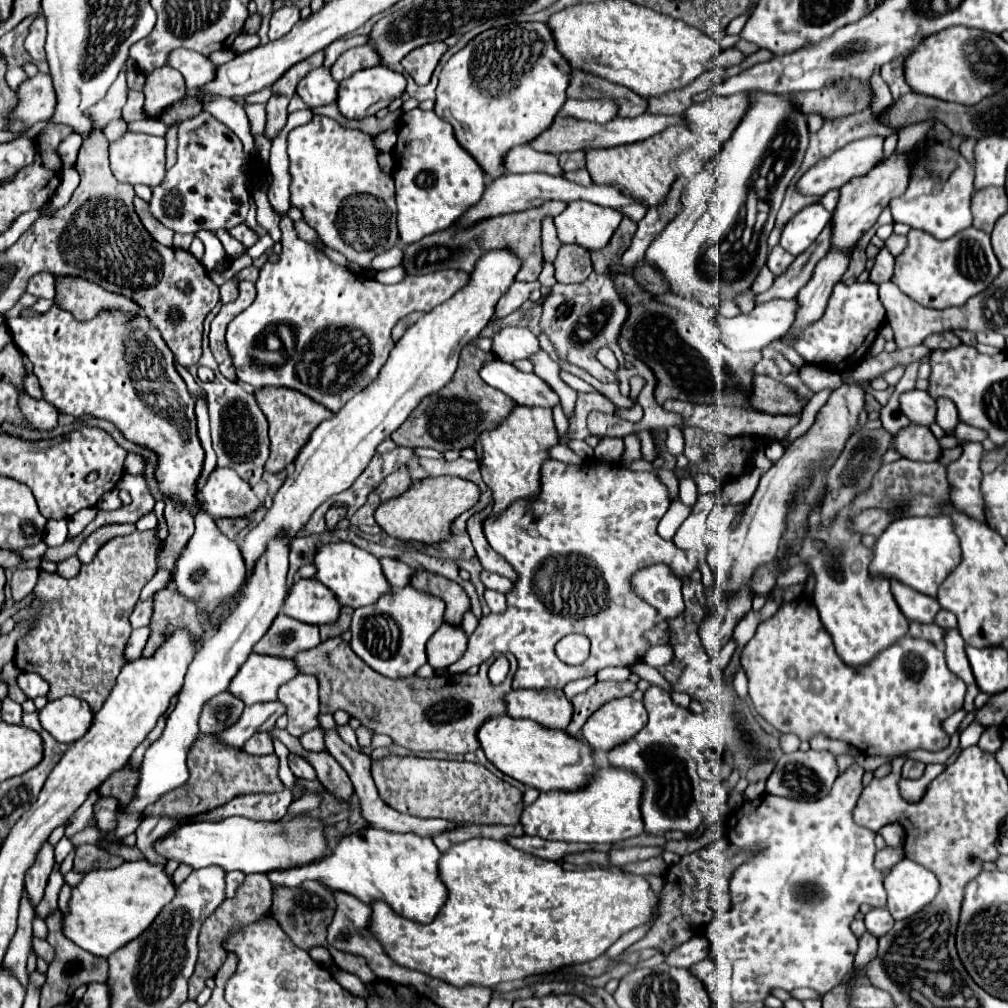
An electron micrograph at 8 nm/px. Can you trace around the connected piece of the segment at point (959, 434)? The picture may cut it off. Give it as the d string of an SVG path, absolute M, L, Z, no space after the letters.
M959 422L959 424L955 426L953 434L955 434L957 440L971 440L971 442L983 442L983 440L987 438L985 432L977 430L977 428L973 428L973 426L967 426L967 424L963 424L963 422Z

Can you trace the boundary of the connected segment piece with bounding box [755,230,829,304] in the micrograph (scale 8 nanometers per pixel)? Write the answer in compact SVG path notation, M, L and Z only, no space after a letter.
M823 230L817 236L817 240L793 260L793 264L789 266L789 272L775 278L775 284L767 292L755 298L755 304L769 302L773 298L789 298L789 300L795 298L797 292L809 282L809 276L813 274L813 268L817 266L817 262L827 254L827 248L829 248L829 232Z

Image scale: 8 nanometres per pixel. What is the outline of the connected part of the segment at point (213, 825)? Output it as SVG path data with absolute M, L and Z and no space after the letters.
M233 816L221 822L183 824L175 832L157 838L153 846L165 856L165 860L175 860L191 868L219 864L225 872L241 870L243 874L303 866L325 854L323 824L317 818L305 816L289 822L255 822L243 816Z

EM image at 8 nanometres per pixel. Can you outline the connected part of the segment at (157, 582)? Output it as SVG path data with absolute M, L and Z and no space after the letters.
M157 570L157 574L155 574L155 576L149 580L149 584L141 590L141 600L147 600L149 596L153 596L153 592L165 588L167 580L169 580L169 572L167 572L167 570Z

